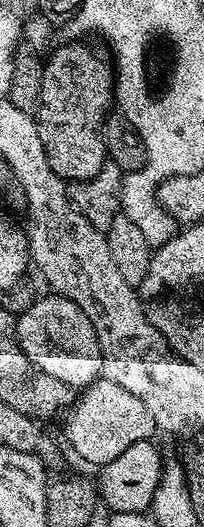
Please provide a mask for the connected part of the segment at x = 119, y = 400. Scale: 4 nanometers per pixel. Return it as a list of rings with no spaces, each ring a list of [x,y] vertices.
[[[106,378],[86,387],[65,417],[65,432],[74,452],[94,468],[106,466],[131,444],[148,441],[155,434],[146,405],[127,389]]]

